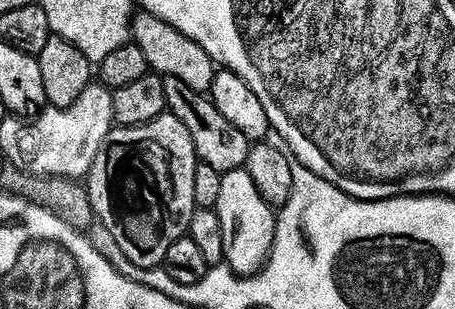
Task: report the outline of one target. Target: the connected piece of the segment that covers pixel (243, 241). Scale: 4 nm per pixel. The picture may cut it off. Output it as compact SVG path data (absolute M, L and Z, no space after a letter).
M246 168L234 169L222 174L219 181L219 198L213 208L221 219L221 231L225 239L225 264L239 277L253 277L263 270L275 242L276 210L257 191L257 183L247 174Z

